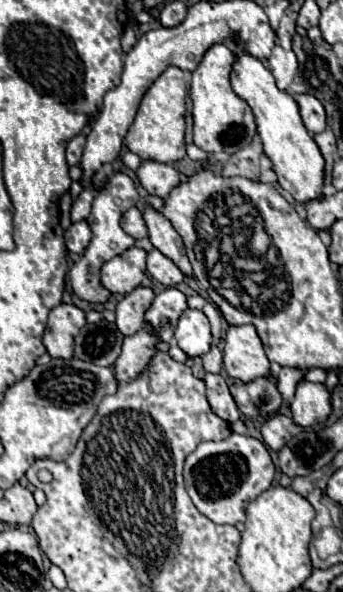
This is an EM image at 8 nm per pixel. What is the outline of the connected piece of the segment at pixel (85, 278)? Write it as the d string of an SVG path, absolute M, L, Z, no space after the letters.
M115 173L97 193L95 201L93 201L93 211L91 215L87 217L87 223L93 231L93 239L89 243L89 247L83 251L81 259L77 263L73 263L73 267L69 269L69 281L71 281L71 287L73 287L73 293L87 301L87 303L93 303L93 305L103 305L109 301L111 293L103 287L101 283L101 267L103 263L111 261L113 257L121 255L123 251L127 251L135 239L131 235L127 235L123 229L121 229L121 217L127 209L135 207L139 201L139 193L133 185L133 181L125 175L125 173Z

